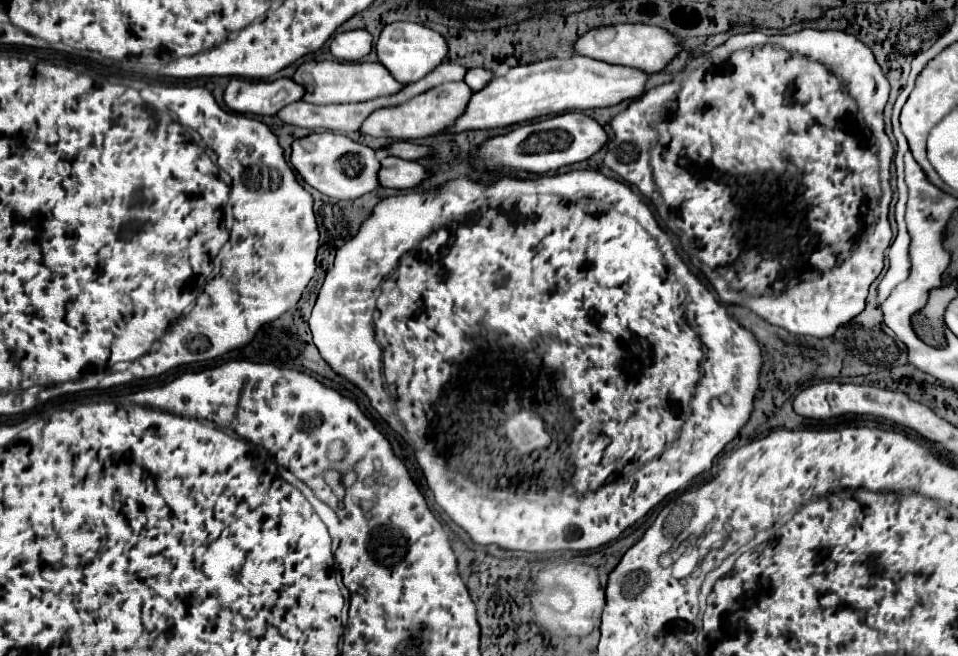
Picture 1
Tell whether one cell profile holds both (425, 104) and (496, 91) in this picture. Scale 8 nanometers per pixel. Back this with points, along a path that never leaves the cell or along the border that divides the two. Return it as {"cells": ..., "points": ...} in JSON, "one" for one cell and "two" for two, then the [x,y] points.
{"cells":"two","points":[[448,131],[448,129],[453,129],[453,126],[457,123],[458,119],[461,119],[461,116],[464,116],[469,100],[472,100],[474,93]]}

